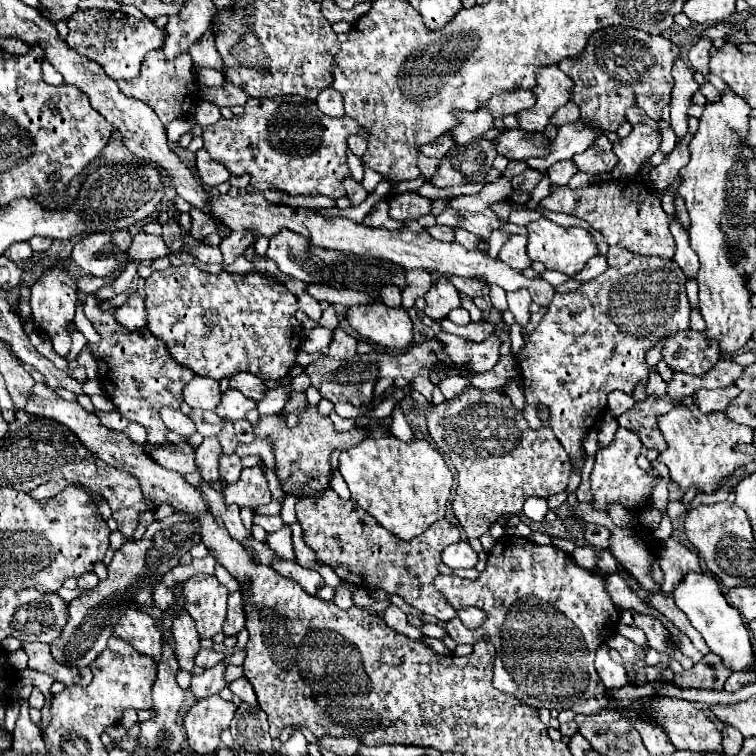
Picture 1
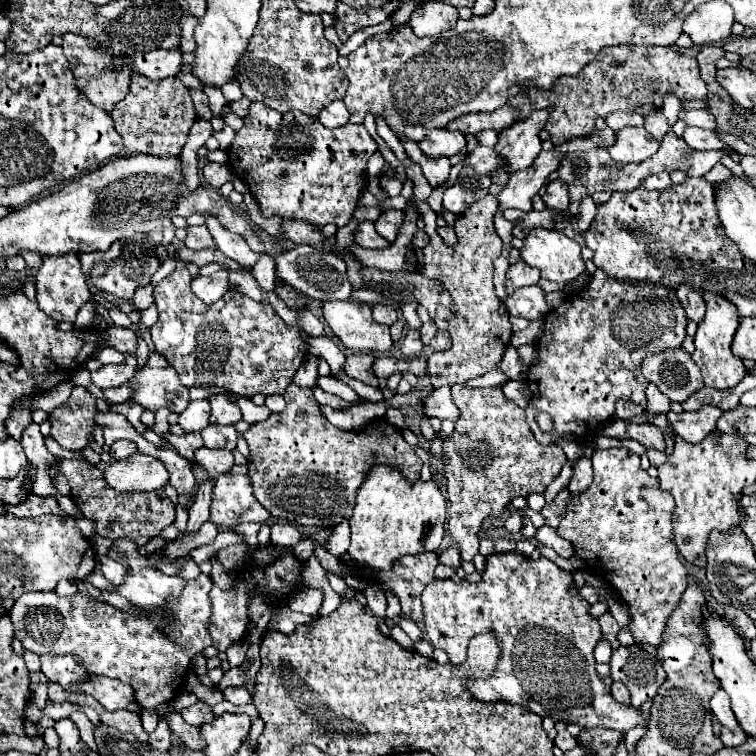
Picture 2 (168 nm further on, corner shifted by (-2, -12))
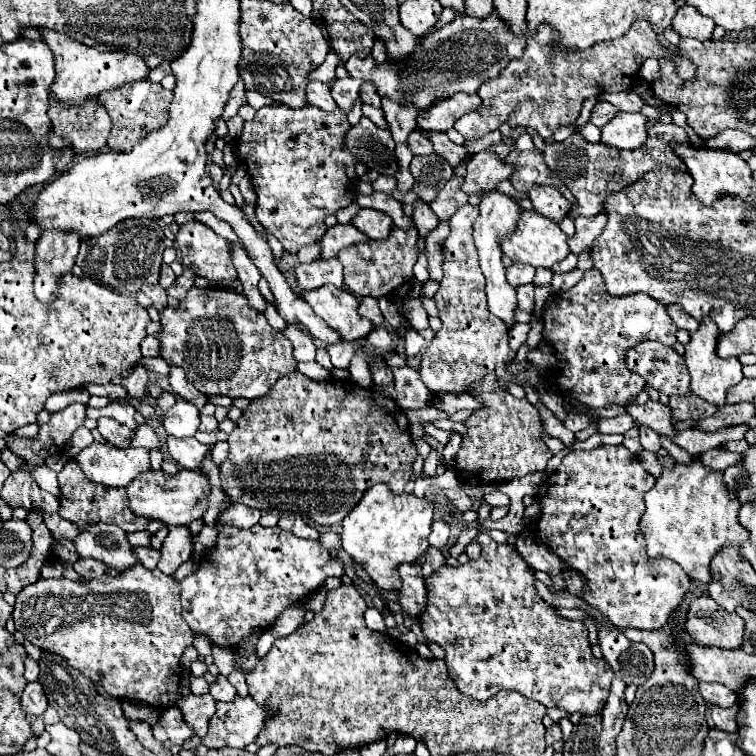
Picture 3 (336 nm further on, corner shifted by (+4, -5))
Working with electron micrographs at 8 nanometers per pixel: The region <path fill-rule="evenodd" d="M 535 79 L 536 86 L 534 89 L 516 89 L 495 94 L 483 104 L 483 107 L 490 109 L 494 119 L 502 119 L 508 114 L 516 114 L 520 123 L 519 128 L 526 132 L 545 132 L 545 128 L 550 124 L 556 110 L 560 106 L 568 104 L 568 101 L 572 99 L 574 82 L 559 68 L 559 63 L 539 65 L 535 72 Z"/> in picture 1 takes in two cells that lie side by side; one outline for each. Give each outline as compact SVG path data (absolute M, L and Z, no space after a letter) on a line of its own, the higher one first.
M559 63L539 65L535 72L536 104L518 112L519 128L526 132L545 132L560 106L572 99L574 82L559 68Z
M516 89L493 95L488 102L483 104L483 107L490 109L494 119L502 119L508 114L517 115L518 112L532 108L536 104L536 100L536 93L533 89Z

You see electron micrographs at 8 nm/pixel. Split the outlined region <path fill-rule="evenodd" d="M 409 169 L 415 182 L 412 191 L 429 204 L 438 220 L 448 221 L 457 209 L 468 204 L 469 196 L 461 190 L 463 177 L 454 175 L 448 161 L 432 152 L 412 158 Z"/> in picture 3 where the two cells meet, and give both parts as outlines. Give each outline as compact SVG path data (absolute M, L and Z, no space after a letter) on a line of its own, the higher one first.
M434 152L430 155L414 156L409 169L415 179L412 191L417 193L419 200L423 200L427 204L438 196L446 181L454 175L448 161L435 155Z
M453 175L446 181L444 188L440 190L438 196L429 204L433 213L436 213L438 220L448 221L457 209L468 204L469 196L461 190L463 177Z

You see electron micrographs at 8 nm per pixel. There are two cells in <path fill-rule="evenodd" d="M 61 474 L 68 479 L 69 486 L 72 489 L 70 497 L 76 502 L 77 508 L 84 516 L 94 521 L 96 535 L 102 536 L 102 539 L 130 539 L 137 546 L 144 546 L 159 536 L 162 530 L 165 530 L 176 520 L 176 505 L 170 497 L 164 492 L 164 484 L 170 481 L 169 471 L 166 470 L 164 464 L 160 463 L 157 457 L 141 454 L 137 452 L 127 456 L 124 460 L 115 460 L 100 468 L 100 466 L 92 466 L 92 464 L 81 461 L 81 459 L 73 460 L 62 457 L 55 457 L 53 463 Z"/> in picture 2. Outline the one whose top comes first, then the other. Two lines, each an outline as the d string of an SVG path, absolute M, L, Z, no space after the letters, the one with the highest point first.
M137 452L124 460L102 466L103 480L121 493L145 493L163 488L170 481L169 471L157 457Z
M55 457L53 465L68 479L72 489L70 497L80 508L83 518L94 521L96 535L102 536L102 539L130 539L137 546L144 546L176 520L177 506L166 496L164 487L145 493L121 493L106 484L100 466L92 466L81 459L67 460L62 457Z

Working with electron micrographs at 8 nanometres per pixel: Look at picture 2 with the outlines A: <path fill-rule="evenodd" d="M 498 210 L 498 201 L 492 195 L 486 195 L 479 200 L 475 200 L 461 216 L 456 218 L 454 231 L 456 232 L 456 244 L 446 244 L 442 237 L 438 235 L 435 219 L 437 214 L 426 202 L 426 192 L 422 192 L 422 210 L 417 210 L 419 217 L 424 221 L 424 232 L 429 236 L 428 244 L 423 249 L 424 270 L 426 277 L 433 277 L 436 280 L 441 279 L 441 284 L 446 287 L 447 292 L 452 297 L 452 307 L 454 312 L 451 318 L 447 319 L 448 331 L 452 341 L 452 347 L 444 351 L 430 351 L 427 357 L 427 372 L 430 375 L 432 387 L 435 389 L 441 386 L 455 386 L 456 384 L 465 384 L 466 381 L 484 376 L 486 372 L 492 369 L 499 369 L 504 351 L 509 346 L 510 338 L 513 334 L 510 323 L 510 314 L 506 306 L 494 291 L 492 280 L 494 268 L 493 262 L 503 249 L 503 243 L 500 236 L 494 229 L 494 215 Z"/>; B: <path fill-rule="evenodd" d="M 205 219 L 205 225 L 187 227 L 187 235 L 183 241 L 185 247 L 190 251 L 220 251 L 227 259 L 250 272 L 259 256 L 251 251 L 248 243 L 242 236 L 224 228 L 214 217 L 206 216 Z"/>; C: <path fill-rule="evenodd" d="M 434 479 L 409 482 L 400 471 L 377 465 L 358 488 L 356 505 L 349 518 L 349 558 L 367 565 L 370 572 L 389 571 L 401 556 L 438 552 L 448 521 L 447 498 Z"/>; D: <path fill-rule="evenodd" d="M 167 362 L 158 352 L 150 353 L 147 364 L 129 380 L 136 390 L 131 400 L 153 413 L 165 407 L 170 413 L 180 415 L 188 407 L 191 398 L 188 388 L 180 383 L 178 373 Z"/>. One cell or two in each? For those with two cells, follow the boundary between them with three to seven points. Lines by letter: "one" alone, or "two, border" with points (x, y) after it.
A: one
B: two, border (205, 225), (211, 238), (217, 250)
C: one
D: one

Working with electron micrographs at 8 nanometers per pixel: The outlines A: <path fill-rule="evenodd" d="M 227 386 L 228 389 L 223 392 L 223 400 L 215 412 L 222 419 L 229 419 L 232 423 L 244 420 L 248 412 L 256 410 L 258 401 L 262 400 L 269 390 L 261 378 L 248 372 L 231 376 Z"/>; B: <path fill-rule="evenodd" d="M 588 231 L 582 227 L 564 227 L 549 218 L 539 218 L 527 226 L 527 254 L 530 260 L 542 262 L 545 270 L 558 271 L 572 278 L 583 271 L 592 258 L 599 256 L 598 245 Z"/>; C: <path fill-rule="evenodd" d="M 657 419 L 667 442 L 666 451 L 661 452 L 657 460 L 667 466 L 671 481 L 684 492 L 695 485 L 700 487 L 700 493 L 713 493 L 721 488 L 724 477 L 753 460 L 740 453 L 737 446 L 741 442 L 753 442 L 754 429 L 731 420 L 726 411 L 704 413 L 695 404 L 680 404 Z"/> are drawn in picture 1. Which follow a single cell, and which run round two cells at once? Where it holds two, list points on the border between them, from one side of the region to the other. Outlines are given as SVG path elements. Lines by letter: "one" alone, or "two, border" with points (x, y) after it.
A: two, border (228, 388), (238, 390), (256, 403)
B: one
C: one

